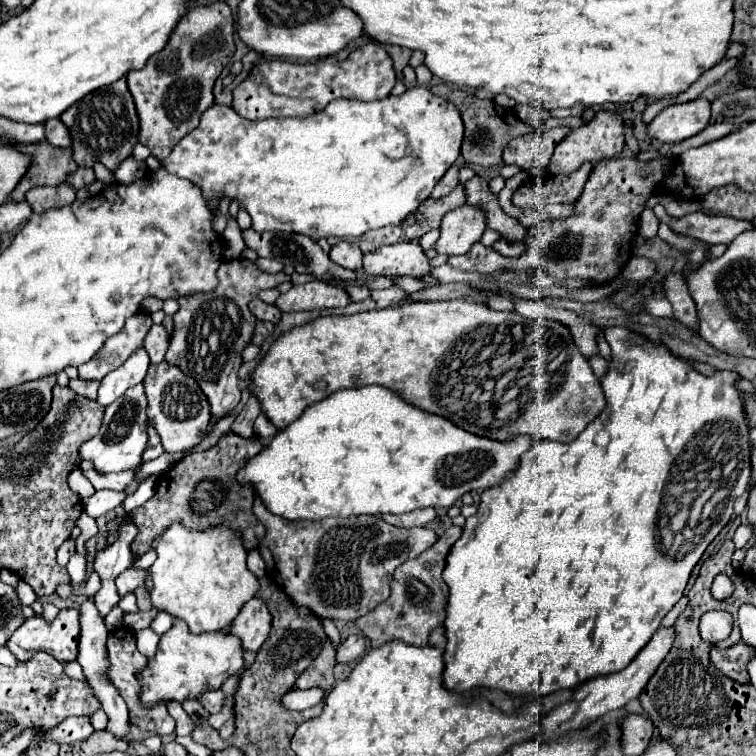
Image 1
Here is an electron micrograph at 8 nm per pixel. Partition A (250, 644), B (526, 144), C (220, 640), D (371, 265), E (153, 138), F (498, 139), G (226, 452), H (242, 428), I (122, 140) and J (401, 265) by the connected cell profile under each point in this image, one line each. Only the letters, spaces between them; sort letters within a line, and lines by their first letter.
A
B
C
D J
E
F
G
H
I

